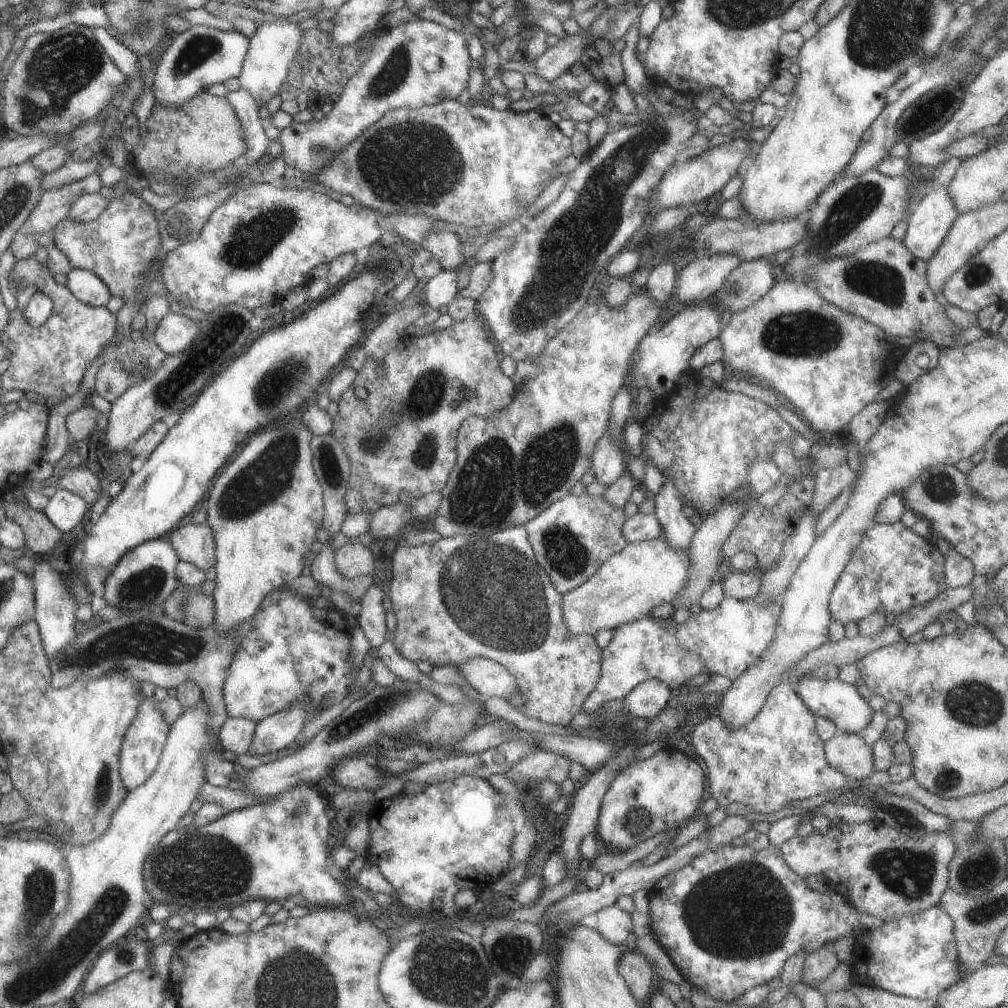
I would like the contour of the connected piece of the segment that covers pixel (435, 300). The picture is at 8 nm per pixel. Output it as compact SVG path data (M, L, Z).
M441 270L433 278L429 278L427 284L423 286L423 298L427 302L427 308L431 310L443 310L455 294L457 294L455 270Z

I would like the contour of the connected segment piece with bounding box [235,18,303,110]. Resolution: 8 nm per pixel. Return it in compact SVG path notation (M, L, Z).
M285 18L285 20L279 20L279 22L271 22L271 24L261 24L255 30L255 34L251 36L247 56L245 56L245 60L241 64L241 70L235 78L239 80L239 90L247 92L253 98L257 110L267 106L267 102L277 96L279 86L283 84L283 80L289 72L289 64L299 50L301 34L303 32L297 30L297 20L295 18Z

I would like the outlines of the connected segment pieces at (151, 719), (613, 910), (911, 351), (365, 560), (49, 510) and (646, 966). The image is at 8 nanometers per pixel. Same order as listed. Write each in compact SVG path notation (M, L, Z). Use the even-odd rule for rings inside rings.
M143 700L139 706L139 714L133 718L131 726L125 730L123 742L121 742L121 750L119 750L119 776L123 780L123 786L127 792L143 786L143 782L147 782L147 778L151 778L151 774L157 770L157 764L161 760L161 752L169 734L169 724L163 720L163 712L159 708L155 708L157 704L153 704L157 700Z
M605 906L595 912L595 918L597 918L597 932L605 942L623 948L625 944L629 944L629 938L633 934L631 914L623 912L619 906Z
M917 340L913 342L895 364L895 378L903 382L903 388L917 378L921 378L925 372L933 370L939 360L941 348L935 342L929 340Z
M363 540L345 544L341 548L333 550L333 566L339 576L345 580L353 580L359 576L369 576L375 572L375 558L373 554L363 546Z
M59 488L49 498L47 506L43 508L43 514L47 522L55 526L55 530L59 530L61 534L69 534L69 530L83 520L83 514L87 508L89 508L87 502L79 494Z
M633 948L623 950L617 972L625 980L627 990L631 992L635 1002L641 1002L643 998L647 998L649 986L657 982L651 964L641 954L637 954Z

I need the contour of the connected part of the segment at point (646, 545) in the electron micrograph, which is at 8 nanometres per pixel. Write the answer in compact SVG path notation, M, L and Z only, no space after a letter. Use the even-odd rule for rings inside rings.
M635 540L627 542L621 550L607 556L591 578L575 590L563 594L561 610L563 622L569 632L595 634L595 630L611 630L647 614L659 604L673 604L675 596L691 582L691 548L671 546L667 540Z

